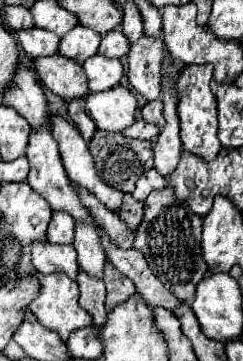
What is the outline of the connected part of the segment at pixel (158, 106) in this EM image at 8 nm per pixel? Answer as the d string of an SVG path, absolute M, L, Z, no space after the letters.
M157 98L153 102L147 102L143 108L141 108L141 116L145 122L149 124L155 124L159 130L165 126L165 118L163 118L163 100Z

